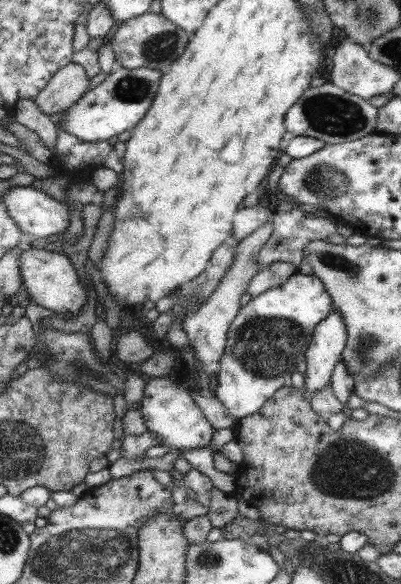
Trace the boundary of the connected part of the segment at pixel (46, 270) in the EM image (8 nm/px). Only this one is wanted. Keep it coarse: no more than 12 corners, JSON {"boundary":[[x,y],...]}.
{"boundary":[[40,246],[19,252],[31,301],[77,316],[85,293],[69,259]]}

